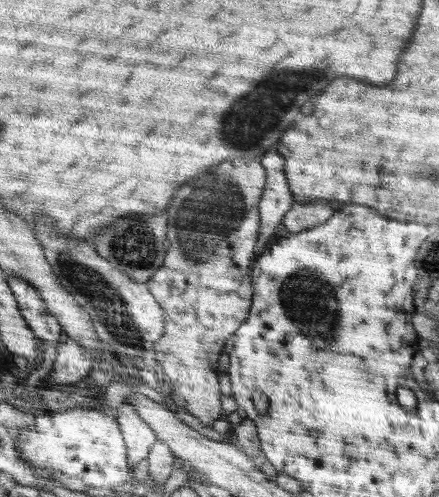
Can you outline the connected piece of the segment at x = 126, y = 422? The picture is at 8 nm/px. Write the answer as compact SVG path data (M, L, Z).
M124 403L114 408L113 415L121 424L122 435L125 436L126 446L129 446L129 467L133 469L137 462L147 458L157 436L137 413L133 404Z

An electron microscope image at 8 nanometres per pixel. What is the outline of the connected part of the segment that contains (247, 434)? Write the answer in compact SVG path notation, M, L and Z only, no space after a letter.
M248 418L243 419L240 424L232 427L231 435L237 446L242 451L245 451L262 471L265 471L267 478L274 480L280 472L268 462L260 446L261 442L257 428L252 421L252 419Z

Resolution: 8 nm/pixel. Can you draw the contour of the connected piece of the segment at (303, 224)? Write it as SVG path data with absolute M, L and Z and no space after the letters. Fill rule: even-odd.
M324 202L310 204L294 204L282 218L282 224L290 233L299 233L318 224L324 224L332 218L334 210Z

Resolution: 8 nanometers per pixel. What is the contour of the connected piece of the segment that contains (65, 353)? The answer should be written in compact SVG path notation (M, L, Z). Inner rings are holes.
M70 338L64 343L58 343L56 348L53 369L46 377L45 387L78 382L94 370L94 365L98 361L88 349Z

